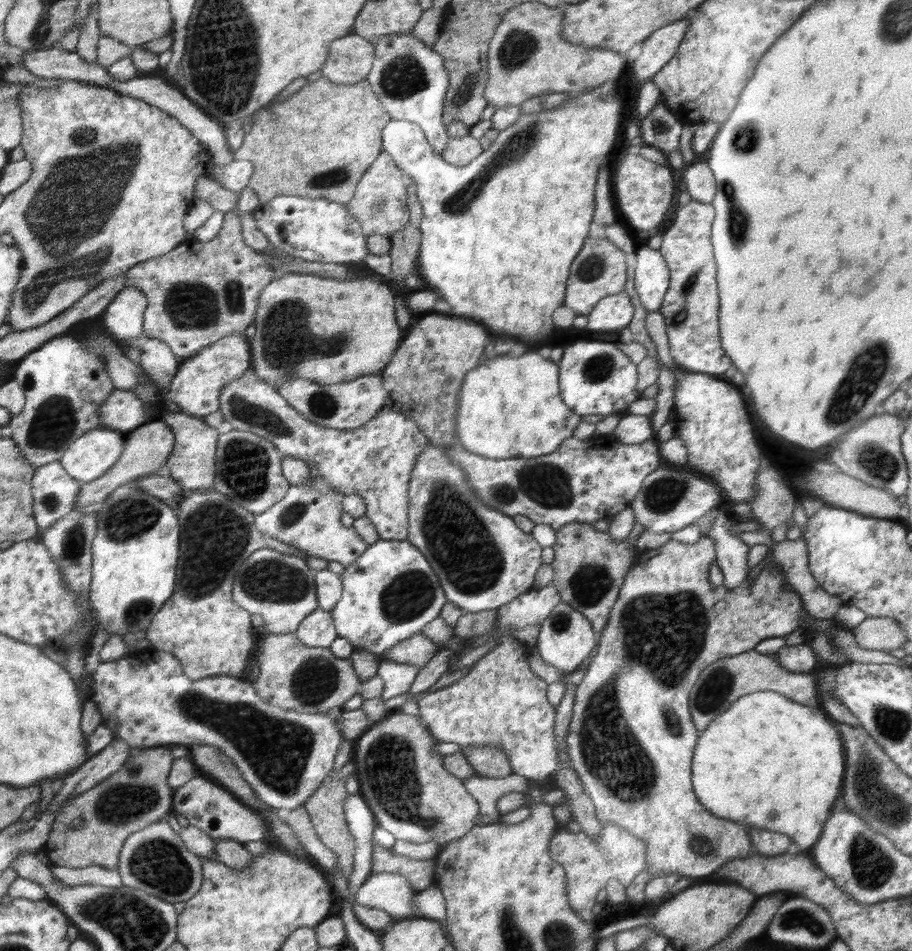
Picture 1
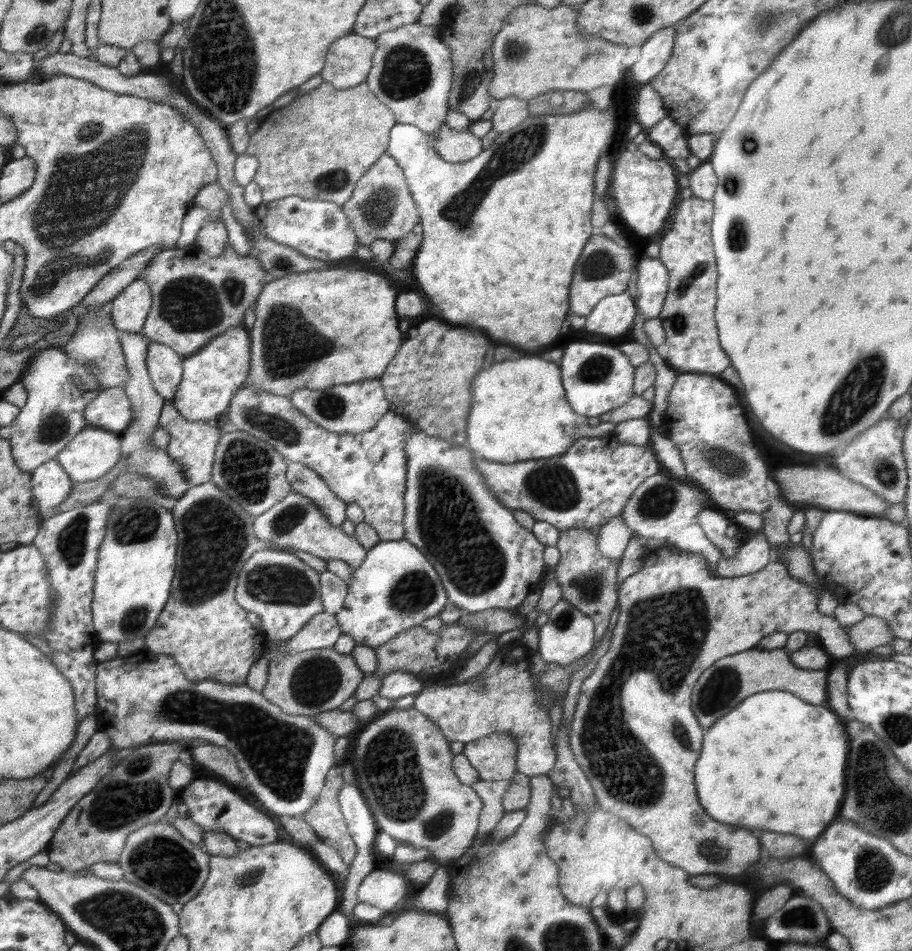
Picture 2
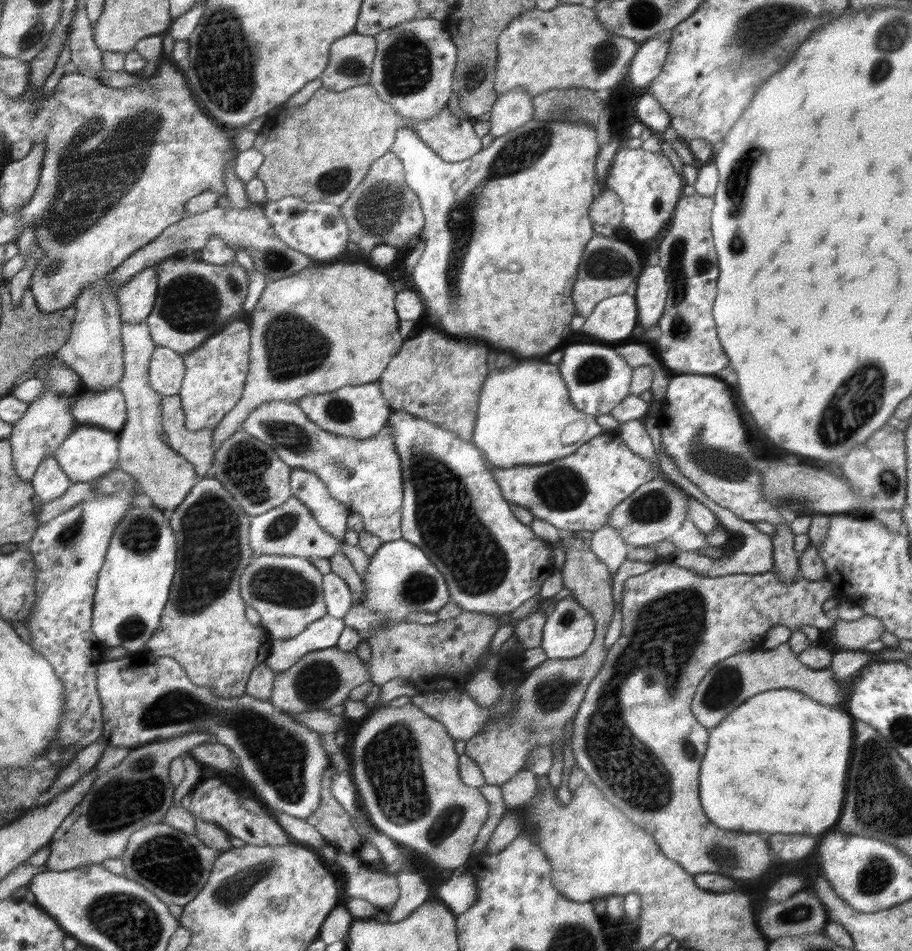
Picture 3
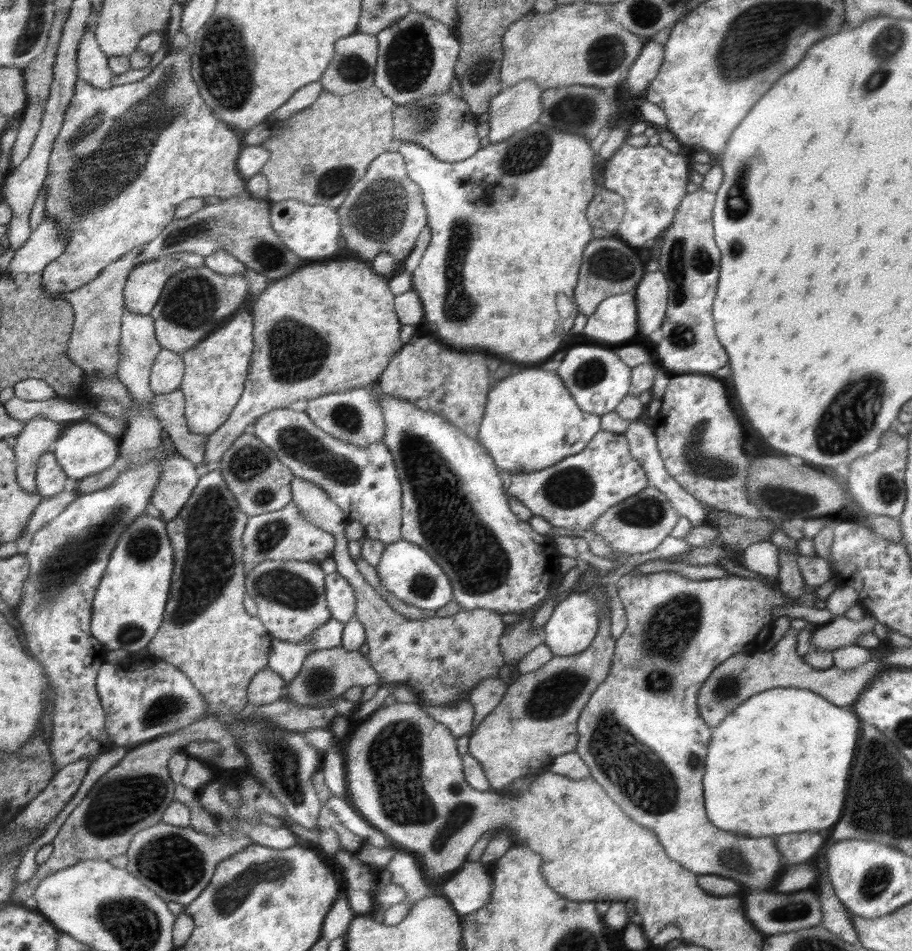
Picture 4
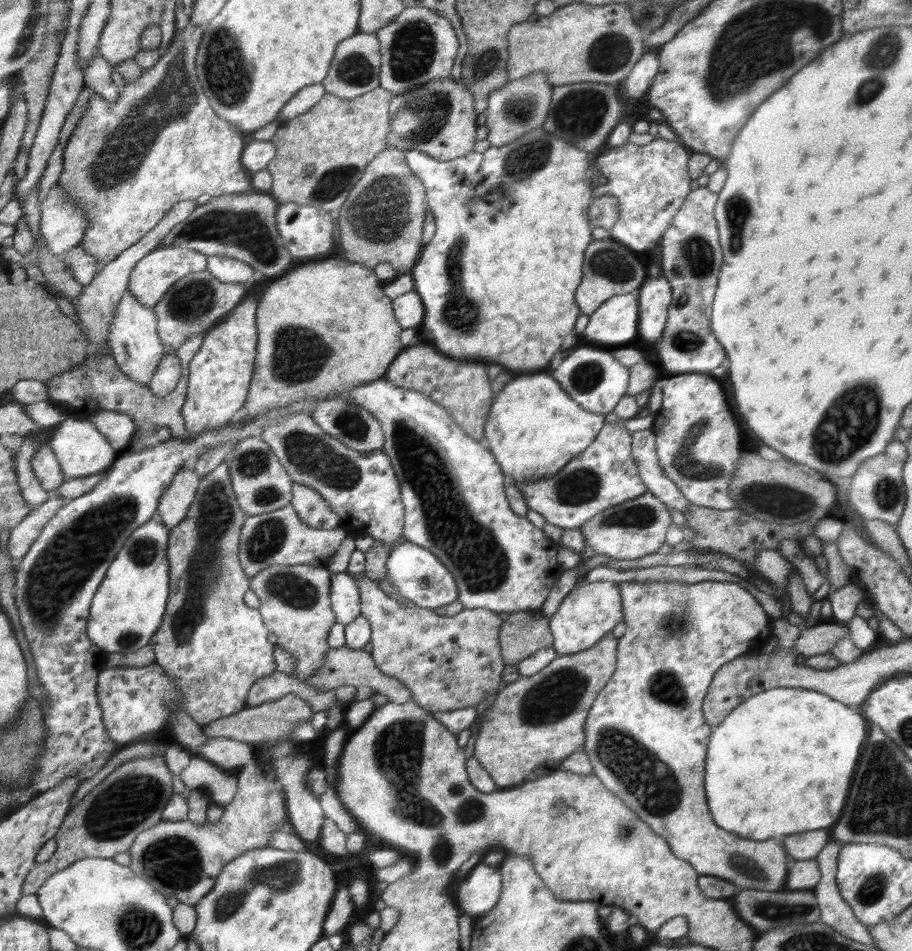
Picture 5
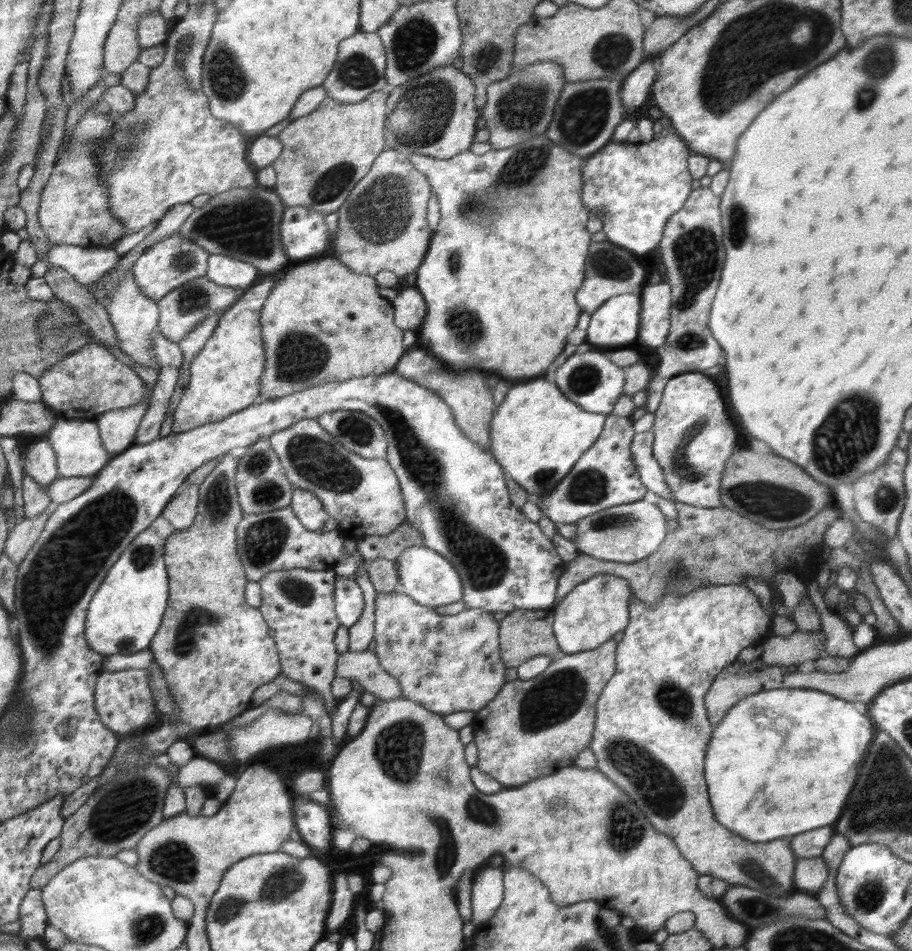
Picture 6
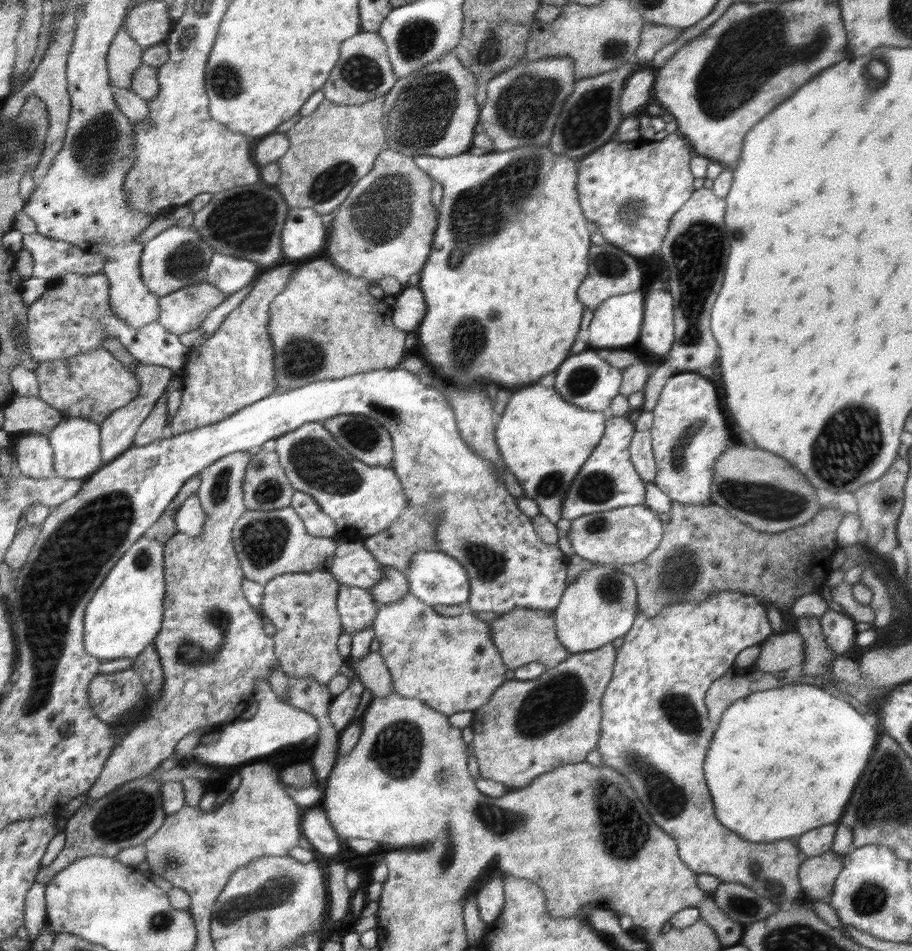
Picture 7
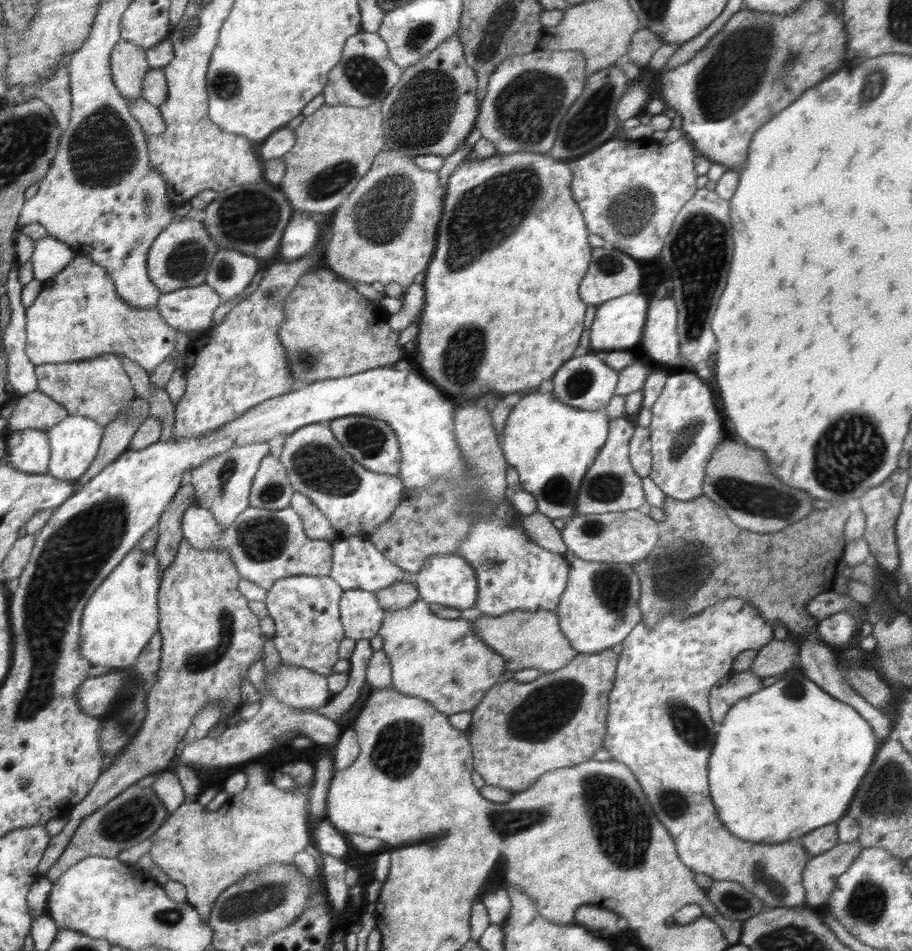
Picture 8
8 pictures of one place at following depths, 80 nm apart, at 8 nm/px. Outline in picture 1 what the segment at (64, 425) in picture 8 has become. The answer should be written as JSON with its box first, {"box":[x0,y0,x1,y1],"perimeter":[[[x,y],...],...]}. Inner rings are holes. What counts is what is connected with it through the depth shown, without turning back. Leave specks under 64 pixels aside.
{"box":[59,426,125,482],"perimeter":[[[101,426],[74,441],[59,462],[79,482],[92,482],[120,460],[125,441],[122,432]]]}

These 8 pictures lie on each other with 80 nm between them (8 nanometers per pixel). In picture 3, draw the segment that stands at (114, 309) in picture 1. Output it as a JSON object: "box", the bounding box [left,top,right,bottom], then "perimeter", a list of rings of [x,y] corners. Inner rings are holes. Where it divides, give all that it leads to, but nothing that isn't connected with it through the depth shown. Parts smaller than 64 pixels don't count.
{"box":[118,264,160,324],"perimeter":[[[159,264],[145,268],[118,289],[122,324],[146,322],[157,302],[157,276],[160,269]]]}

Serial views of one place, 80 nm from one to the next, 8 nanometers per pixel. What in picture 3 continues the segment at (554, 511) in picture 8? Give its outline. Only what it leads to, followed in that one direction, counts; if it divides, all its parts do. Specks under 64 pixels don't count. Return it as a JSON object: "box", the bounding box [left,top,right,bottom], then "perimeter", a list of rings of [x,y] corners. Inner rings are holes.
{"box":[469,360,604,467],"perimeter":[[[518,360],[510,368],[491,368],[485,378],[478,397],[476,426],[469,442],[479,448],[485,460],[494,467],[546,464],[576,452],[592,436],[604,433],[594,418],[590,418],[590,436],[584,436],[580,442],[562,444],[562,432],[570,424],[584,424],[586,420],[588,416],[572,404],[556,365],[538,360]]]}

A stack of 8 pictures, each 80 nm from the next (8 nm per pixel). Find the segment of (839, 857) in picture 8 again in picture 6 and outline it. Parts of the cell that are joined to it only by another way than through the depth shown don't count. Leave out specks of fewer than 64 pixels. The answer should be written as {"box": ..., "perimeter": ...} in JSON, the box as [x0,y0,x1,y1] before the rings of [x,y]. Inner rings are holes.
{"box":[793,856,829,896],"perimeter":[[[820,856],[812,859],[801,859],[795,864],[793,881],[795,888],[816,896],[826,882],[829,870],[825,860]]]}

